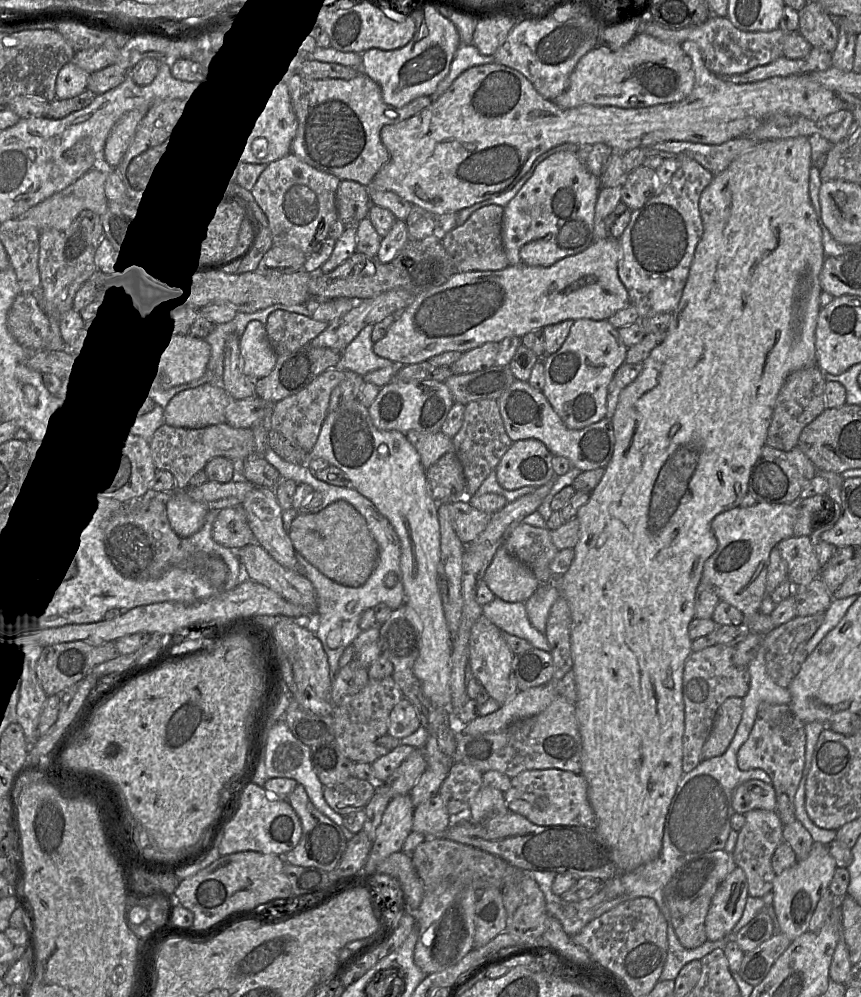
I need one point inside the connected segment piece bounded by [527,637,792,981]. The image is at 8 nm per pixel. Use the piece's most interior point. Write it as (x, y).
(699, 819)

